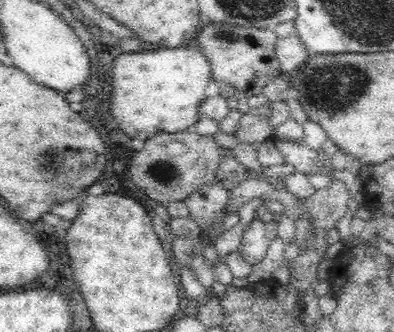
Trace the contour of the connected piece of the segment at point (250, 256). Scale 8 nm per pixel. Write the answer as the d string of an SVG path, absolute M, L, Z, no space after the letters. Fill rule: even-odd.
M254 218L243 231L242 239L237 249L238 253L252 266L258 264L267 252L272 238L277 236L277 222L266 223Z

